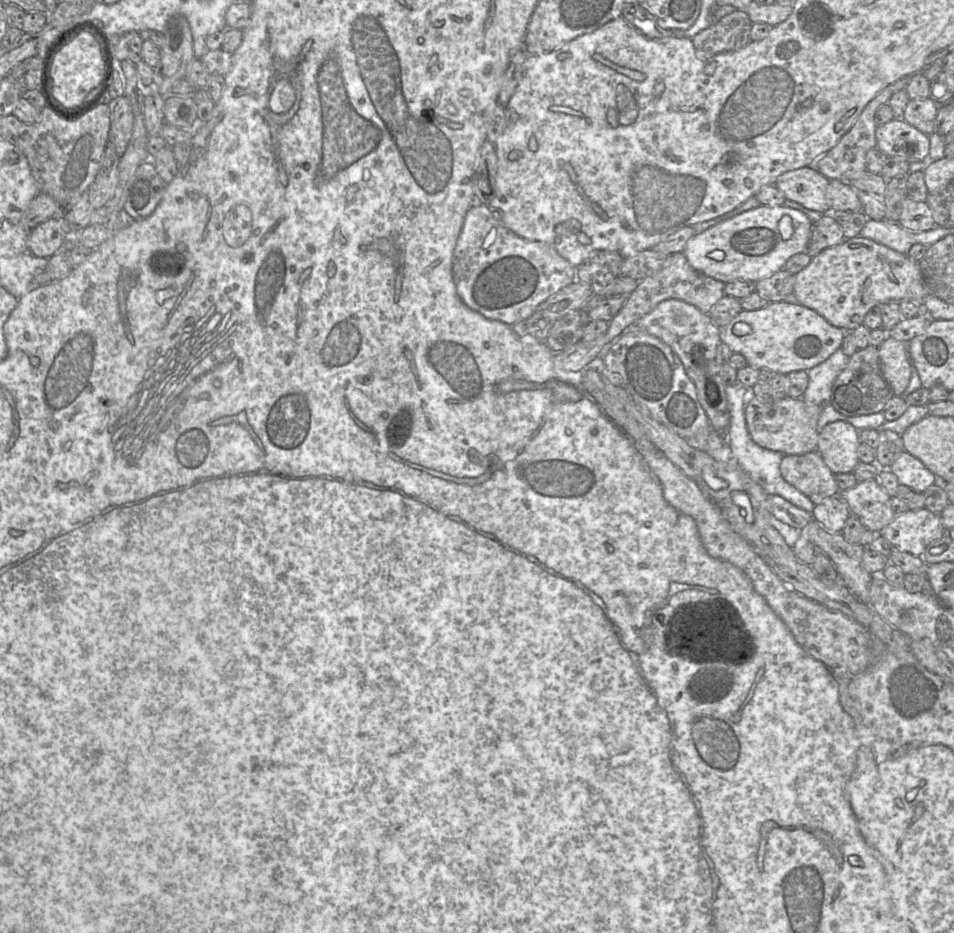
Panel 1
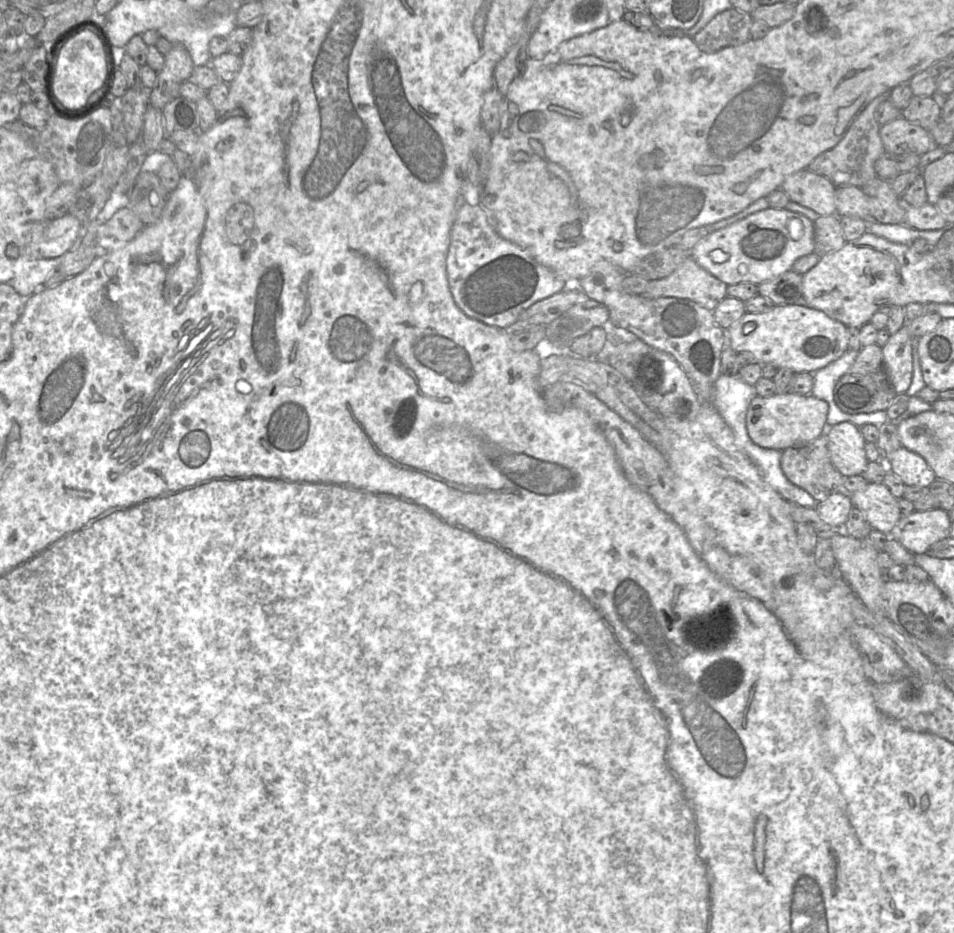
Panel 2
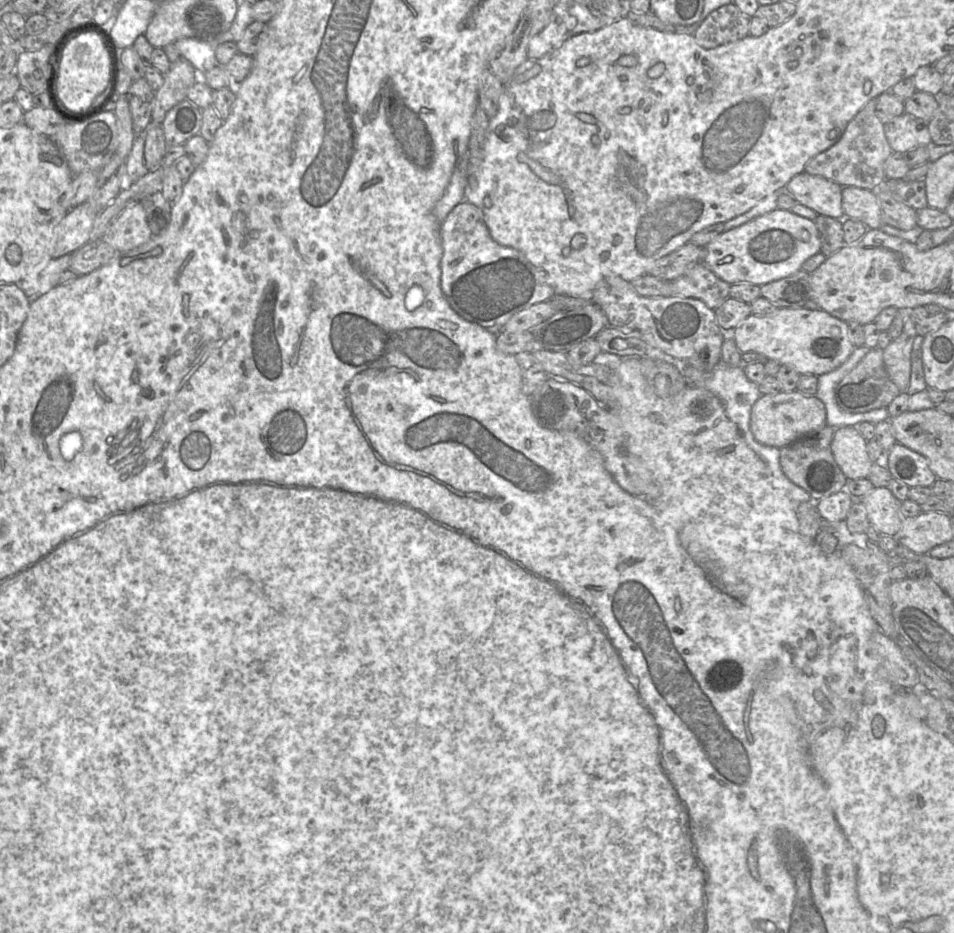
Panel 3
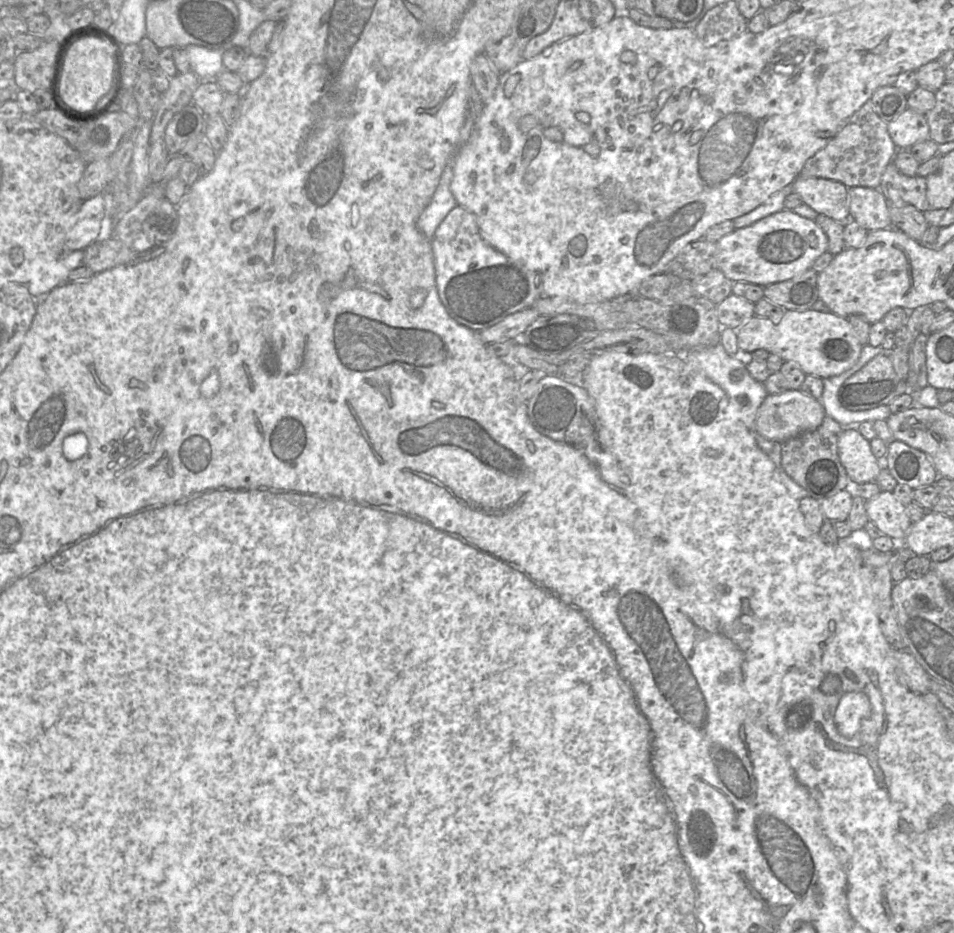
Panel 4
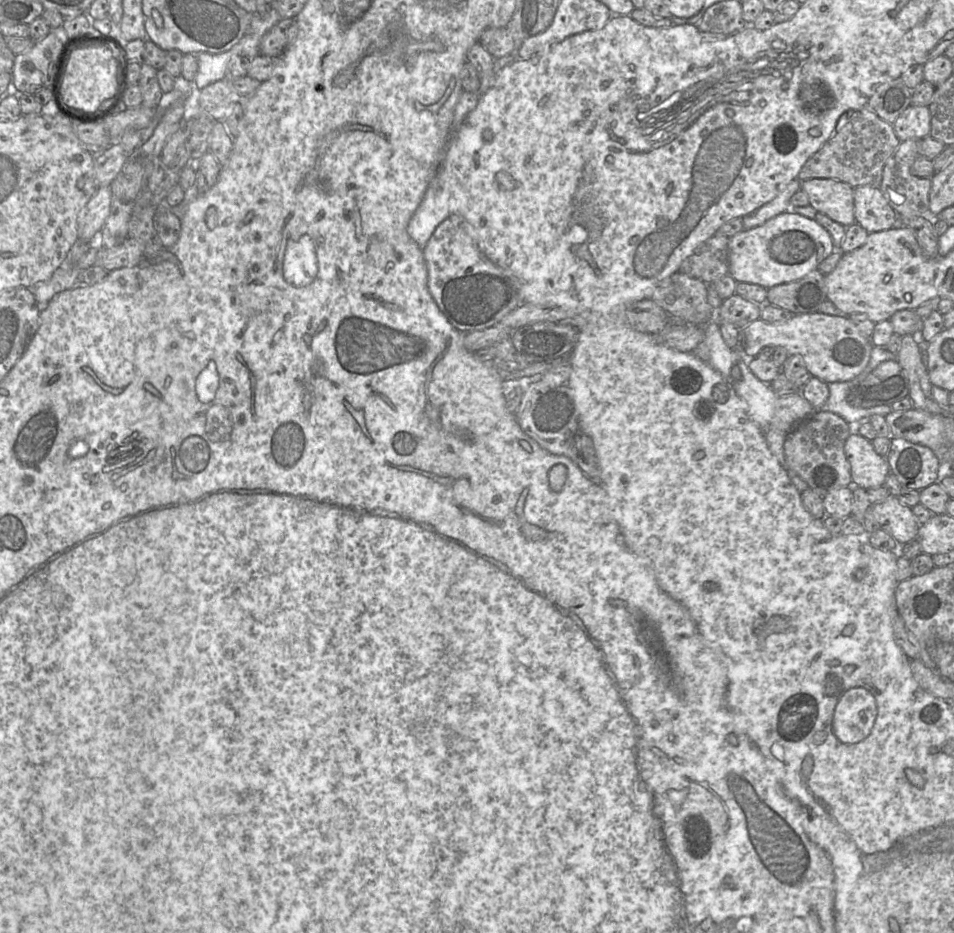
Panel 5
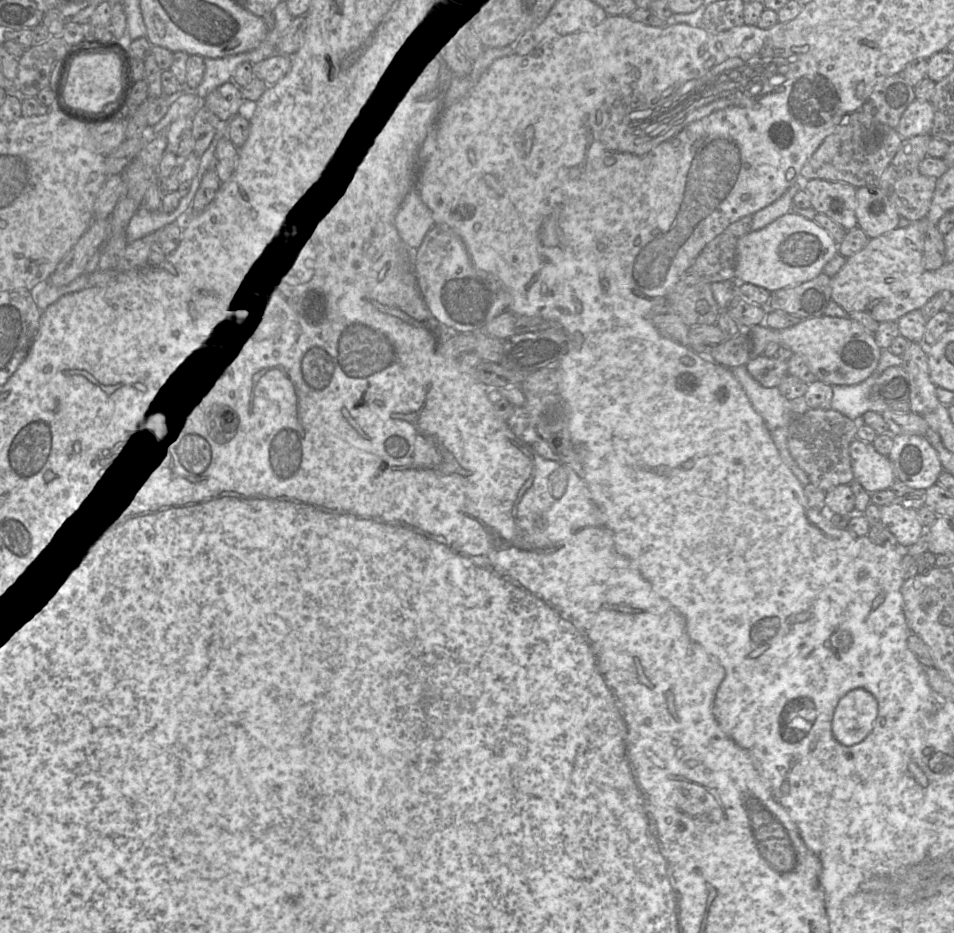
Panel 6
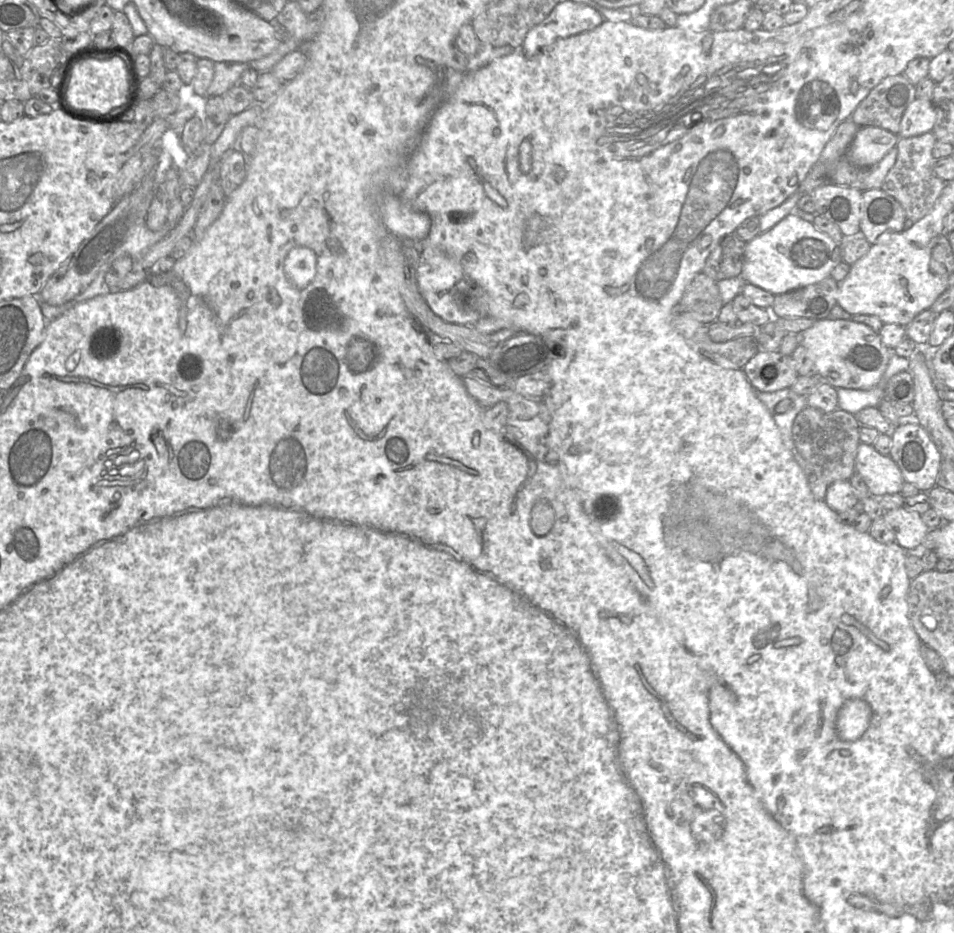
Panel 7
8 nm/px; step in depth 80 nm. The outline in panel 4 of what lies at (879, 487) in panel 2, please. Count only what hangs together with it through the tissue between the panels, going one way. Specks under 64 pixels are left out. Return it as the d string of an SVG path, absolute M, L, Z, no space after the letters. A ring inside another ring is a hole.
M881 491L867 500L866 512L879 530L895 541L903 541L912 525L906 513L906 506L889 491Z

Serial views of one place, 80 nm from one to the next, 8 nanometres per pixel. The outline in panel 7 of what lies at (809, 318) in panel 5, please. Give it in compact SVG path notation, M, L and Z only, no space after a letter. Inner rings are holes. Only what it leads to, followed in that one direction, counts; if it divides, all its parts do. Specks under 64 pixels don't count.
M819 319L814 324L796 334L799 344L804 346L810 353L810 357L815 363L818 375L822 377L823 381L835 388L861 389L867 390L878 385L883 376L892 352L881 341L880 336L869 326L854 322L852 320L843 319Z

